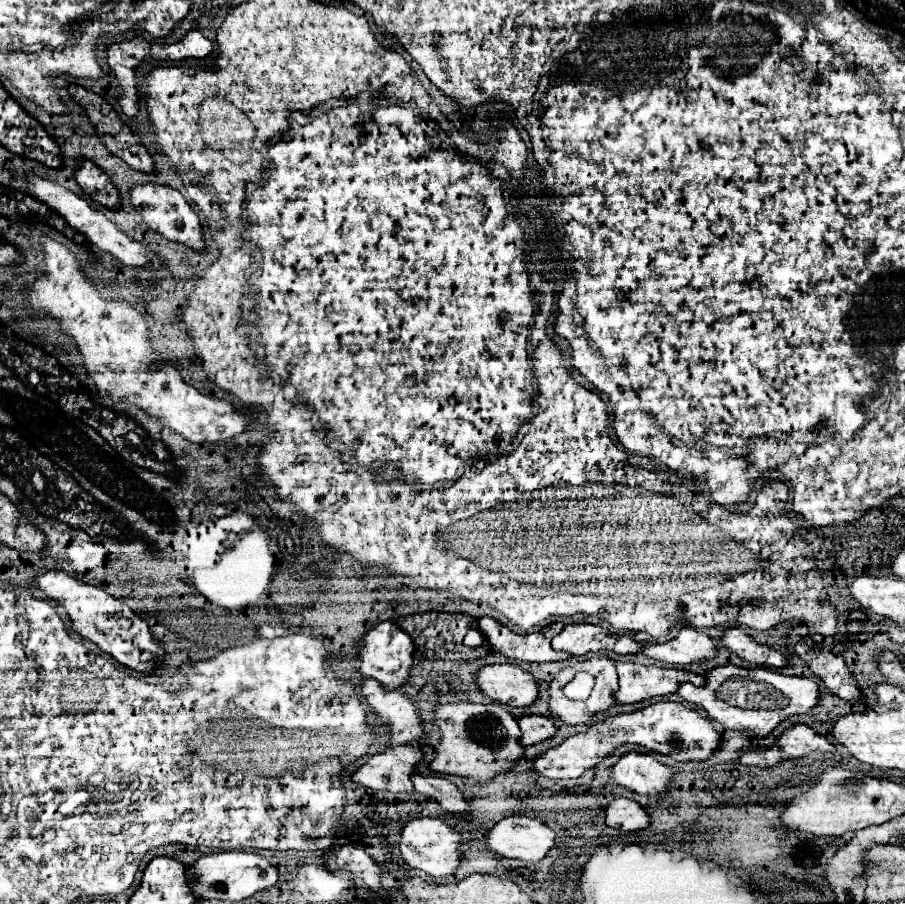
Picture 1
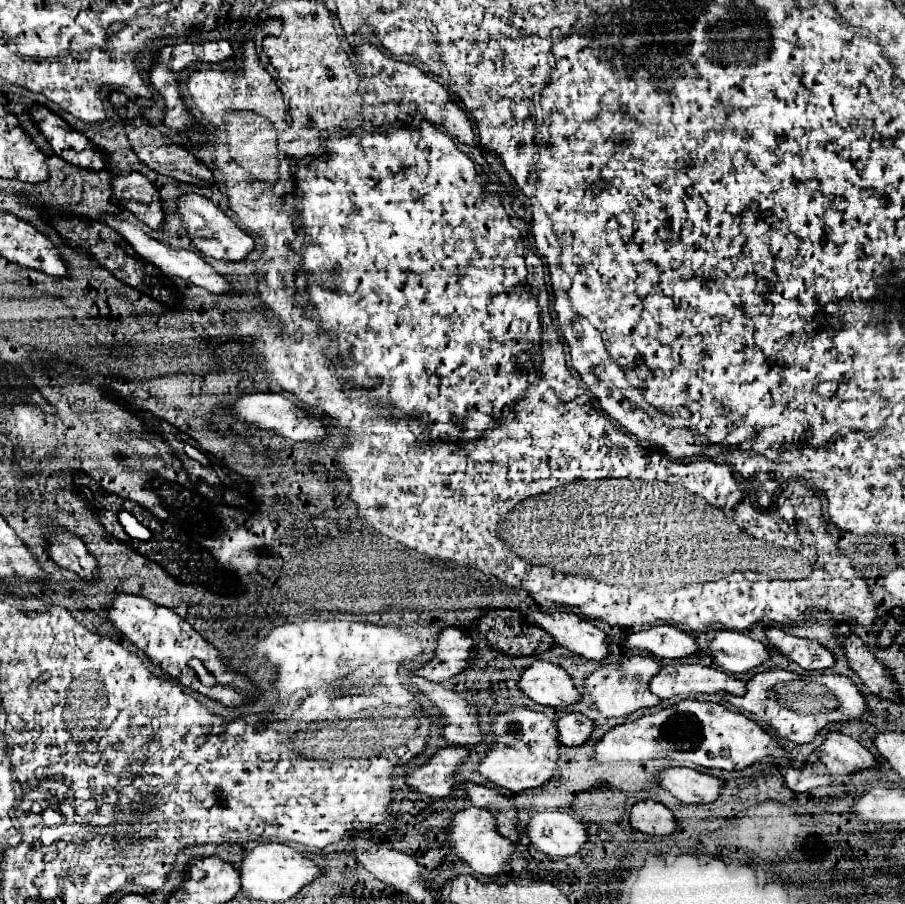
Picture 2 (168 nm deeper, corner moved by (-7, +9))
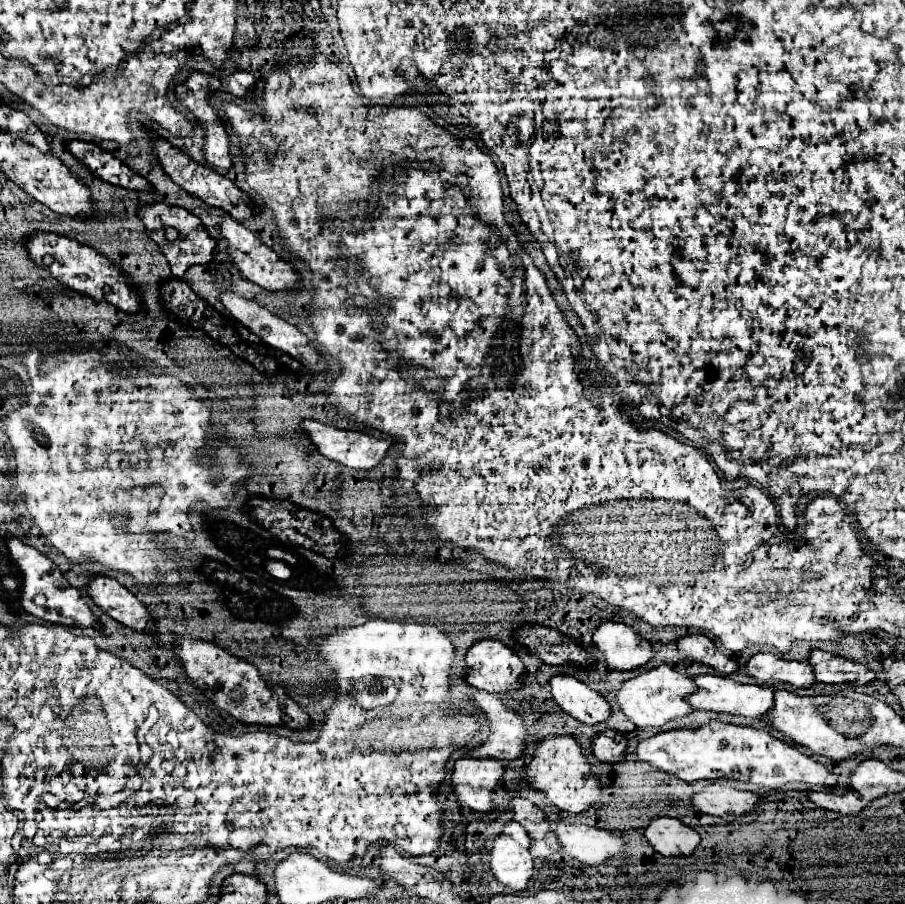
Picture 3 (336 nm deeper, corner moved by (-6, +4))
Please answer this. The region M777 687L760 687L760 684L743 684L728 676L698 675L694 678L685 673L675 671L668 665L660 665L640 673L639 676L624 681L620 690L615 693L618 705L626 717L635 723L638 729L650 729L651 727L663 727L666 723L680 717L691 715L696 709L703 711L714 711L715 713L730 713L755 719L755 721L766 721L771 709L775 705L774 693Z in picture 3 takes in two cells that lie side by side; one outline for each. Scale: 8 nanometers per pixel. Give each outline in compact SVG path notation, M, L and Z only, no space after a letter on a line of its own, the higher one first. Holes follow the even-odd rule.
M660 665L656 669L642 672L639 676L624 681L615 695L626 717L629 717L638 729L648 730L651 727L661 728L673 719L691 715L696 709L686 701L686 697L698 690L697 682L689 675L679 673L668 665Z
M698 675L693 678L699 690L686 697L686 701L690 702L695 709L703 711L714 711L715 713L730 713L747 717L747 719L755 719L755 721L766 721L771 709L775 705L774 693L777 687L760 687L760 684L743 684L728 676L714 675Z

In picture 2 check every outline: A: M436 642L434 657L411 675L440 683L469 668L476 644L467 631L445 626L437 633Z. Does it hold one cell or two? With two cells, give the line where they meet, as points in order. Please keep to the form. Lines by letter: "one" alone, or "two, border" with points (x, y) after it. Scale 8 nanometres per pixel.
A: one

